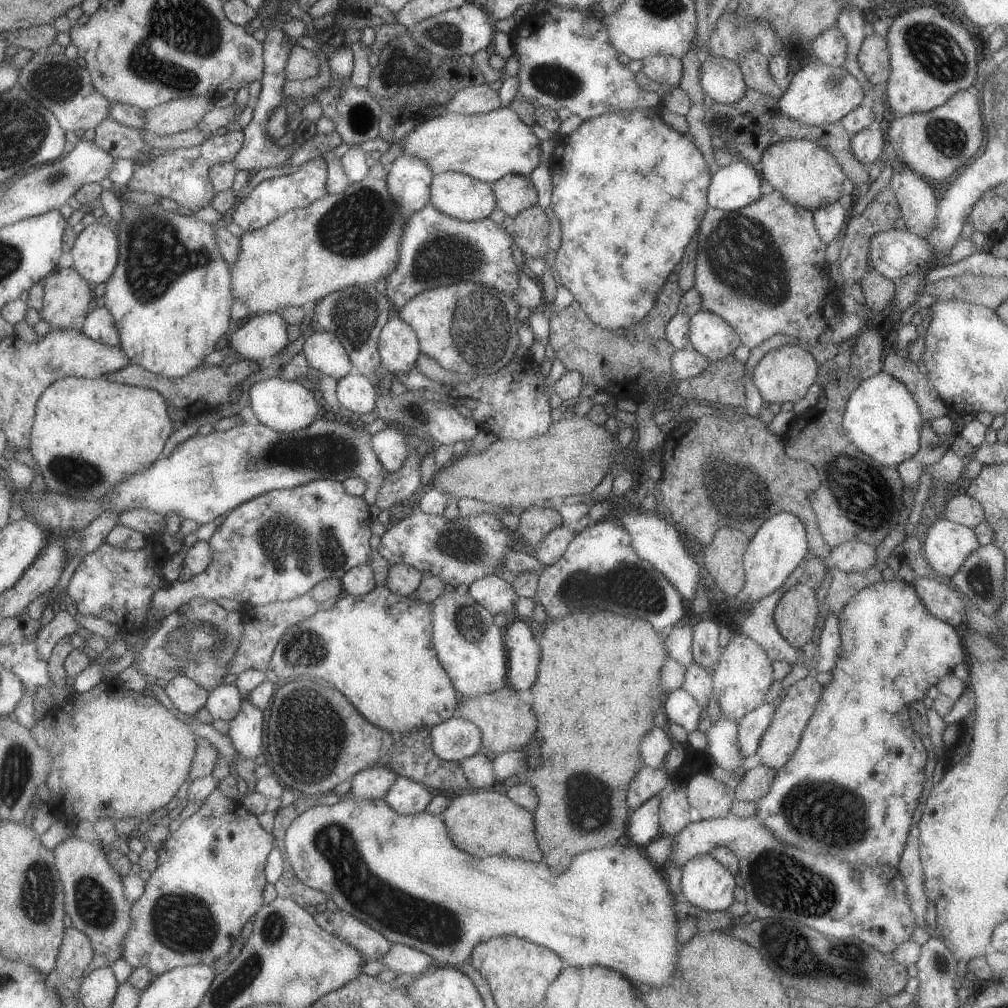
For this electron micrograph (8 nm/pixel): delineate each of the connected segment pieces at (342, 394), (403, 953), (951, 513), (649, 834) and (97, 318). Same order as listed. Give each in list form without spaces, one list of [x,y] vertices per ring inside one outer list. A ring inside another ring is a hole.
[[[350,373],[337,381],[339,406],[362,416],[375,408],[376,390],[365,376]]]
[[[393,943],[381,958],[383,969],[393,970],[396,976],[419,975],[431,965],[431,958],[409,946]]]
[[[961,490],[945,502],[945,512],[943,512],[942,518],[959,525],[964,525],[972,530],[975,526],[984,522],[984,513],[979,502],[967,496]]]
[[[655,796],[636,807],[628,815],[624,832],[637,848],[642,850],[658,837],[660,833],[658,813],[659,798]]]
[[[105,307],[95,308],[85,315],[81,333],[106,346],[119,347],[119,336],[115,328],[115,322],[109,314],[109,310],[106,310]]]

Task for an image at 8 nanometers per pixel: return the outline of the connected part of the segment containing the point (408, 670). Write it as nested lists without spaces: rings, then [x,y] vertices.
[[[377,584],[373,590],[364,596],[343,594],[340,600],[337,600],[331,608],[327,610],[319,608],[309,618],[289,626],[273,650],[268,669],[272,670],[279,680],[308,677],[330,685],[340,692],[350,705],[357,710],[357,713],[361,714],[362,718],[365,718],[366,722],[373,724],[376,728],[381,728],[381,730],[387,730],[387,732],[411,732],[411,730],[424,729],[429,731],[431,726],[436,726],[439,722],[444,722],[456,716],[454,711],[457,708],[459,695],[453,689],[445,670],[442,670],[441,664],[438,662],[437,656],[435,656],[435,650],[433,650],[431,645],[431,608],[429,608],[429,604],[421,604],[417,599],[409,600],[407,597],[397,596],[397,594],[389,592],[383,584]]]

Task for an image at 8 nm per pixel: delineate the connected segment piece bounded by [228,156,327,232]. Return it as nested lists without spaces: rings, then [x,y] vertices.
[[[321,156],[311,158],[311,160],[307,160],[299,165],[298,170],[295,167],[291,174],[259,182],[259,184],[242,199],[242,202],[237,202],[228,219],[239,226],[244,232],[264,228],[275,218],[285,214],[285,212],[306,208],[309,204],[315,202],[315,200],[326,196],[326,176],[327,166],[324,159]]]

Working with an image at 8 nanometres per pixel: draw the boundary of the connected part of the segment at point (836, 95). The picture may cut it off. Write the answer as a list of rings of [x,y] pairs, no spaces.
[[[814,62],[795,72],[788,88],[776,102],[777,110],[800,124],[822,126],[838,121],[851,110],[860,107],[863,90],[857,79],[847,74],[843,67],[833,67]]]

